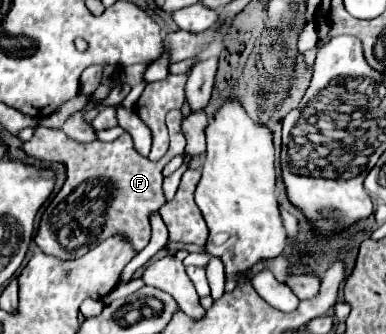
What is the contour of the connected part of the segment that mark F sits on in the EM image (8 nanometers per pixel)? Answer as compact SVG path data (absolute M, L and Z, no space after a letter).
M171 110L167 118L169 128L169 150L167 154L151 162L135 152L131 136L125 132L113 142L73 142L61 130L37 126L29 142L23 144L23 152L41 162L61 162L65 166L67 178L61 190L45 208L39 230L35 232L35 244L47 256L57 256L59 260L75 260L91 250L95 242L107 240L121 232L125 240L133 244L133 250L141 252L151 238L149 214L161 208L161 170L175 156L185 156L185 136L181 134L181 110Z

